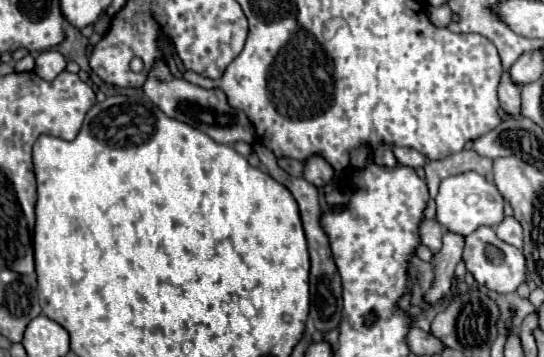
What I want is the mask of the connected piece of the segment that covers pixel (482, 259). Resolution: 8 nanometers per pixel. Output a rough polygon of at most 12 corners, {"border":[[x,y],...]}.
{"border":[[494,228],[466,236],[462,260],[474,280],[514,292],[526,276],[524,254]]}

